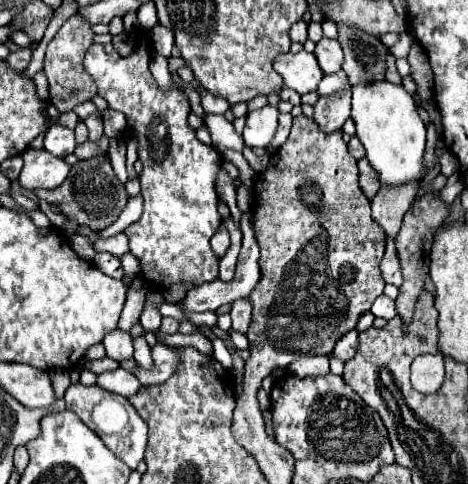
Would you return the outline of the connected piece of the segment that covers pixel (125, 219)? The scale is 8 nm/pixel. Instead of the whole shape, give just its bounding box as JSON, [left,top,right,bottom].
[99,193,143,239]

